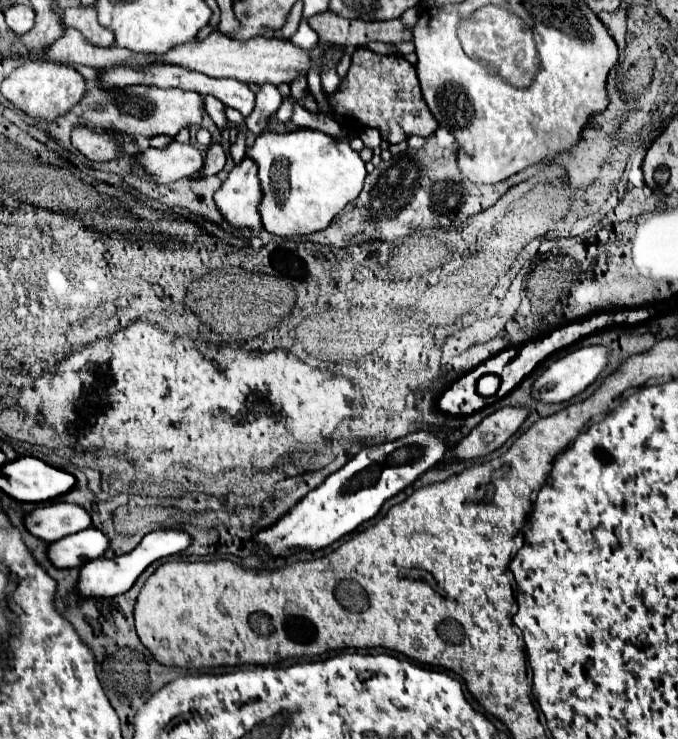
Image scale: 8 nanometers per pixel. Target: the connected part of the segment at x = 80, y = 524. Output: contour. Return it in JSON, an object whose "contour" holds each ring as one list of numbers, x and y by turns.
{"contour":[[52,502,26,516,26,528,44,542,56,542,90,526,92,516,72,502]]}

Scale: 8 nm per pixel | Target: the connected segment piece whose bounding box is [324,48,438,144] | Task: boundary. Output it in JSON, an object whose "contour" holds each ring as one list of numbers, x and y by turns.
{"contour":[[356,48,350,70,342,78,342,84,334,94,324,96,334,114,354,116,364,126,380,130,382,138,390,144,398,144,412,134,426,138,438,128,436,118,430,114,430,108,422,98,416,68,402,56,380,56,368,48]]}

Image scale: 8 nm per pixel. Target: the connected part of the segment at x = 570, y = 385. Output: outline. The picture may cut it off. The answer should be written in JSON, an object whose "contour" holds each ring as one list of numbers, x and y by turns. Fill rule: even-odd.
{"contour":[[584,346,584,348,576,348,572,352,568,352,566,356,554,360,544,374,534,382,534,396,538,400,544,402,566,402,570,398,574,398,576,394,584,392,600,374,602,370,608,366,610,362,610,348,608,346]]}

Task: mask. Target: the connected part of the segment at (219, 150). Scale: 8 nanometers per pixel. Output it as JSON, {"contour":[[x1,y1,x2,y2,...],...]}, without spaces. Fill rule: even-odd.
{"contour":[[220,142,212,144,206,152,206,162,204,162,204,168,200,172,200,176,210,176,210,174,218,174,226,164,226,152,224,152,224,146]]}

